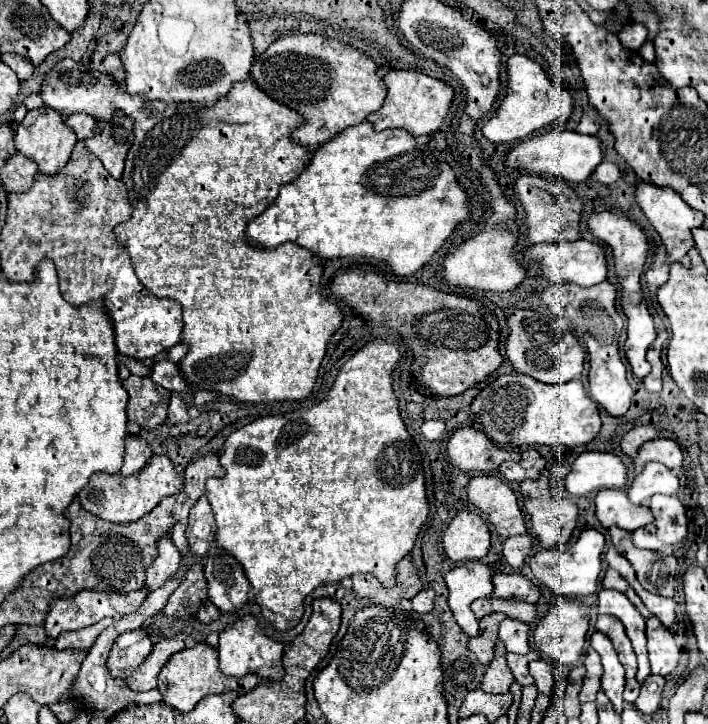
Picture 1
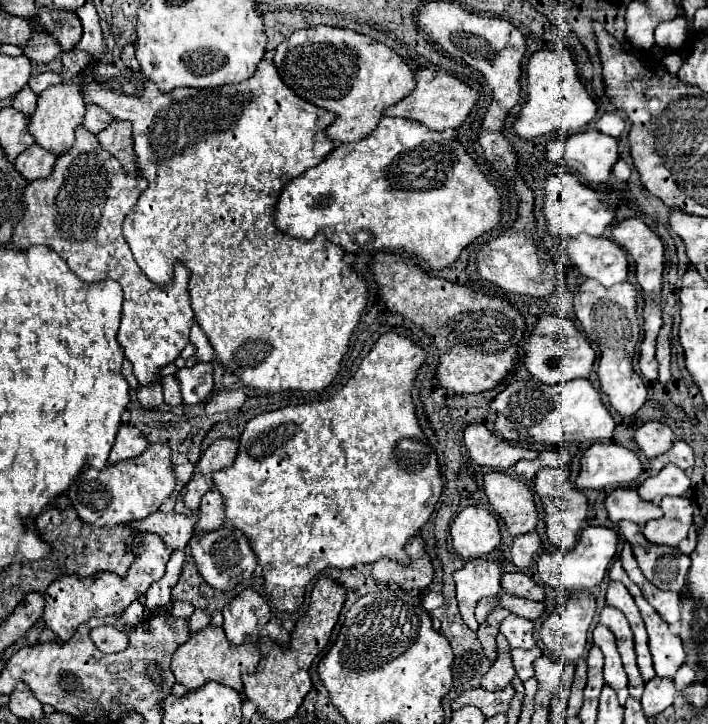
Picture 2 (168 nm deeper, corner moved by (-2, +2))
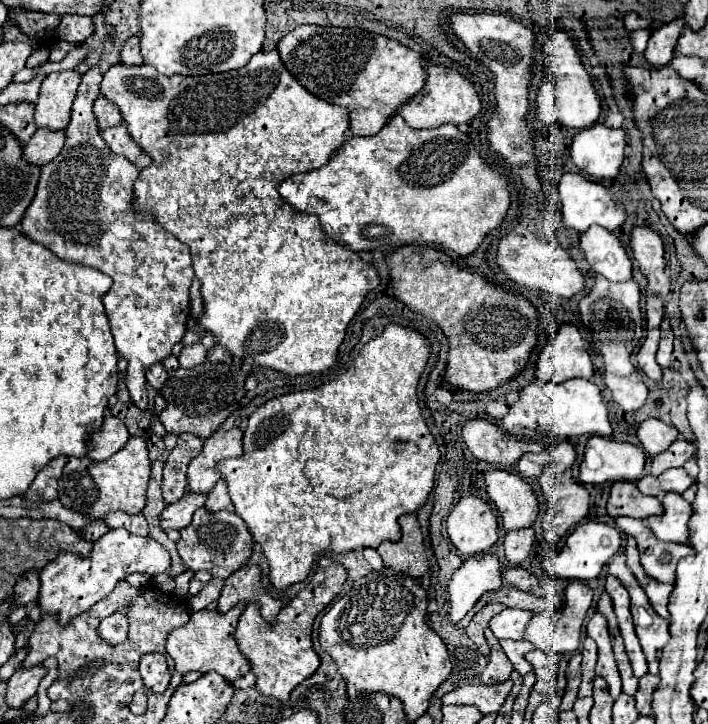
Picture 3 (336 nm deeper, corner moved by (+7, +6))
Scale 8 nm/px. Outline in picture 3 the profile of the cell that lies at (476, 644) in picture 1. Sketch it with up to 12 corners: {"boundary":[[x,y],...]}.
{"boundary":[[501,604],[481,608],[469,626],[467,636],[477,644],[481,654],[489,654],[483,636],[489,620],[505,610]]}

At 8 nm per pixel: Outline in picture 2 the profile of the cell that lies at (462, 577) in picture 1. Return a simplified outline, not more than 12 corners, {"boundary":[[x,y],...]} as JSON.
{"boundary":[[474,558],[454,572],[462,620],[478,628],[480,598],[500,594],[500,564]]}

